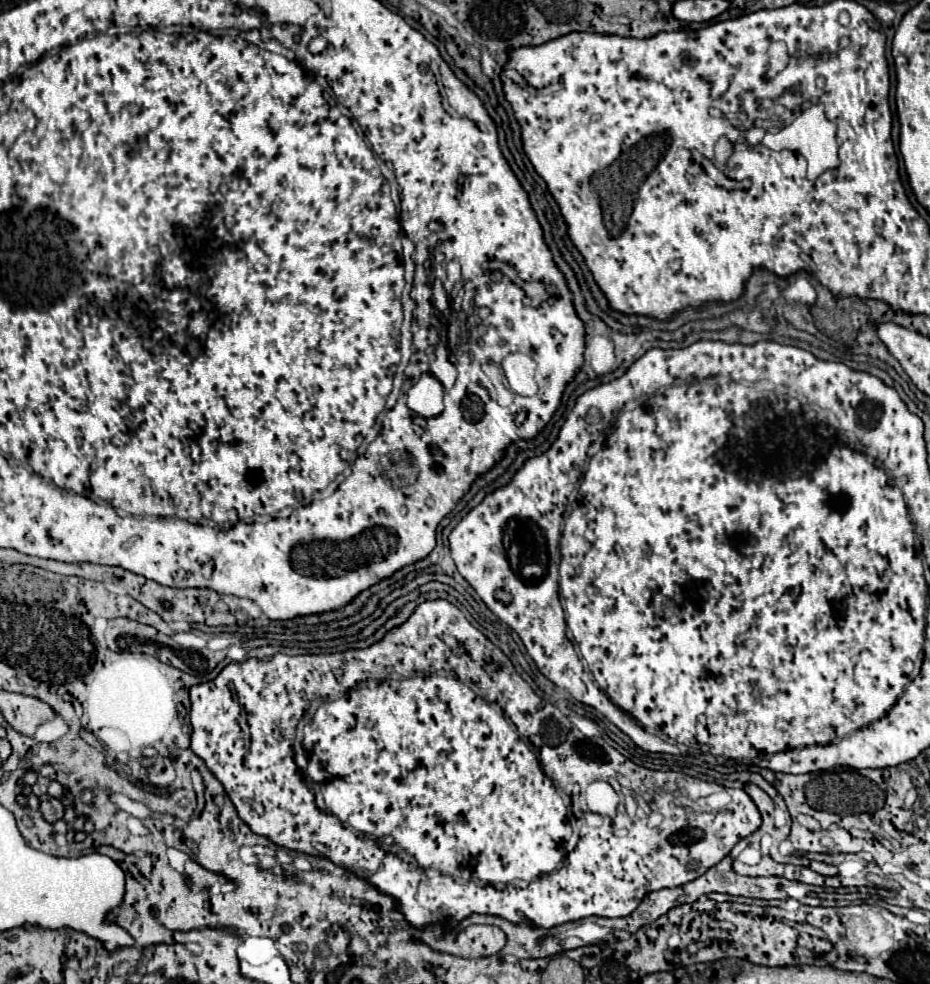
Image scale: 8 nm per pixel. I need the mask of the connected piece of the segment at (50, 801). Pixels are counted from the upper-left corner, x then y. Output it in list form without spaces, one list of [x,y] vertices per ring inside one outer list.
[[[44,795],[40,797],[40,813],[48,823],[56,823],[64,815],[64,805],[60,803],[60,799]]]

